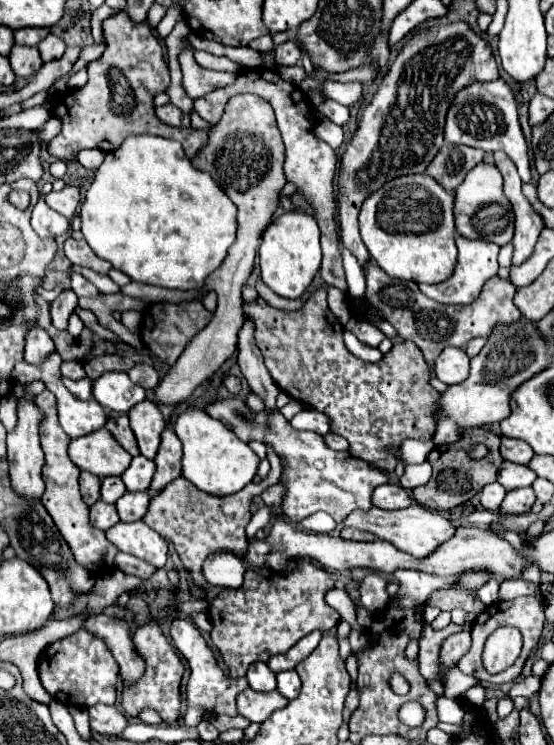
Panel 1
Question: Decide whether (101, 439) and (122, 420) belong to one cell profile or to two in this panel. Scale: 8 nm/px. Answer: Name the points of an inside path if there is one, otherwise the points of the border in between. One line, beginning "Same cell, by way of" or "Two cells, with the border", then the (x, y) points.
Two cells, with the border (105, 427), (120, 443), (120, 446), (133, 457)

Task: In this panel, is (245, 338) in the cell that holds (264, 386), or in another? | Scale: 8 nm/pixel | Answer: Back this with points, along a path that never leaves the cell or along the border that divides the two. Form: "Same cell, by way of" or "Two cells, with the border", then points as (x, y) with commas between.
Same cell, by way of (265, 380), (254, 367)

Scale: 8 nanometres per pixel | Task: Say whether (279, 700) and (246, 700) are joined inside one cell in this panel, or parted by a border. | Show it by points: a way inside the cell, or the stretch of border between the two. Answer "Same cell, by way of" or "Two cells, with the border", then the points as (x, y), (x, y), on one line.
Same cell, by way of (243, 709)

